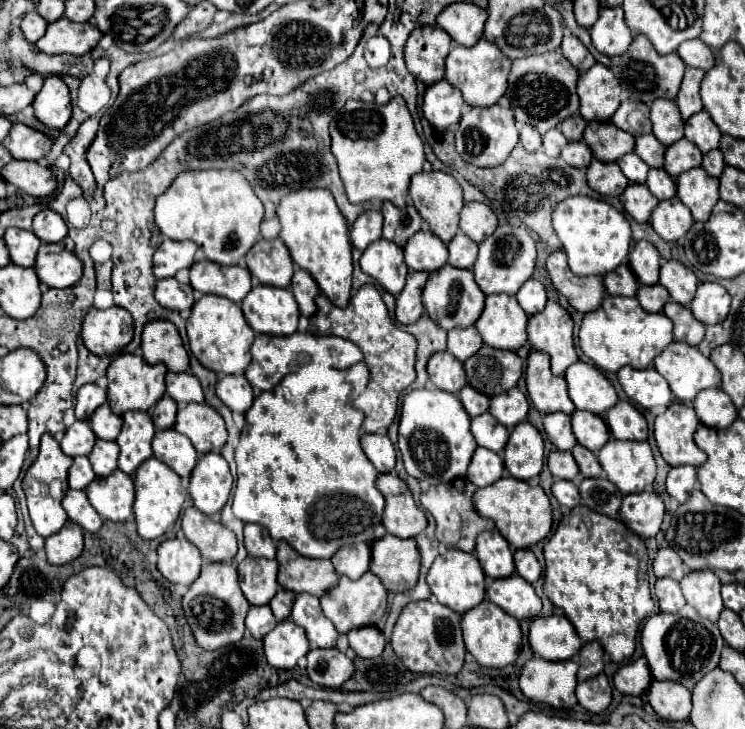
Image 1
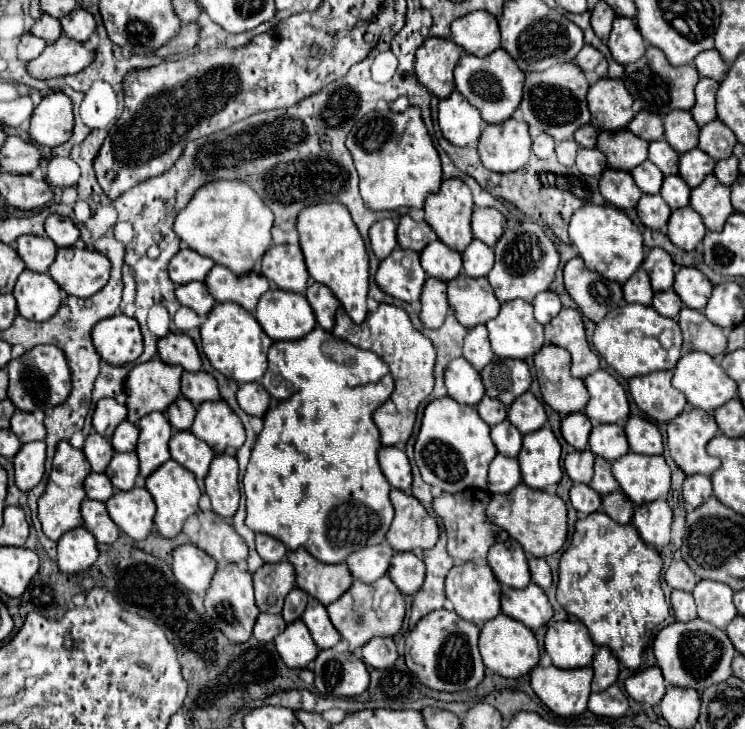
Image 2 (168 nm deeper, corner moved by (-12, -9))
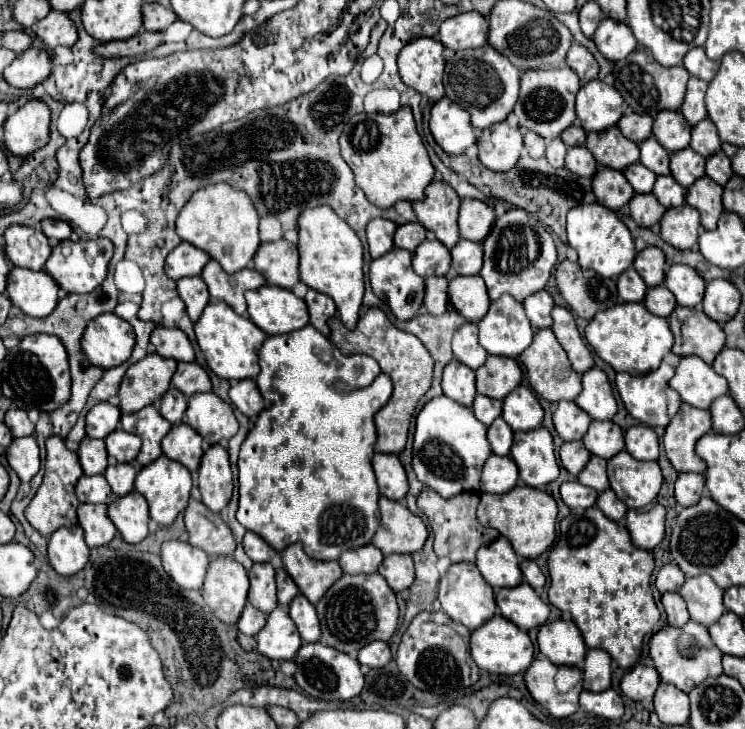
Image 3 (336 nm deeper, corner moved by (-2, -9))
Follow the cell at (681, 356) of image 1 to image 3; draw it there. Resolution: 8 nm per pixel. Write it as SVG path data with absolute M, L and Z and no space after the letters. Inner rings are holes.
M684 356L676 368L670 386L682 400L694 408L708 410L710 404L728 392L728 384L698 356Z

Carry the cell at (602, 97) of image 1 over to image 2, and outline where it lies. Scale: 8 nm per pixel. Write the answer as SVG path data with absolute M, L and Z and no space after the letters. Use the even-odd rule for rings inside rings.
M600 78L588 90L588 108L592 114L592 126L596 130L624 130L634 118L632 96L624 88L622 80Z

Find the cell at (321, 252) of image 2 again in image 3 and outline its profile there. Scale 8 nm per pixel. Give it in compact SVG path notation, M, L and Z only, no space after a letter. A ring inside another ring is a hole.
M318 206L304 210L298 218L298 250L300 250L300 280L330 296L336 302L338 316L348 330L356 328L358 312L364 296L364 272L362 272L362 242L348 224L334 214L330 206Z

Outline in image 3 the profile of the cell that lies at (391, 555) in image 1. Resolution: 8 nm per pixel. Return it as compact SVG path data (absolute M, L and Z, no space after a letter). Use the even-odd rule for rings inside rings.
M408 554L386 556L386 560L382 562L382 568L378 568L378 572L386 578L388 586L394 592L402 592L402 590L410 588L410 584L414 582L414 564Z

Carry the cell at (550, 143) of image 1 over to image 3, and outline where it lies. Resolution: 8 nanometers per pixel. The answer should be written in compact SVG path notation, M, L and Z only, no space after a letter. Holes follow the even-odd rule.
M554 138L546 148L546 158L554 168L564 168L564 156L566 156L566 144L560 138Z

